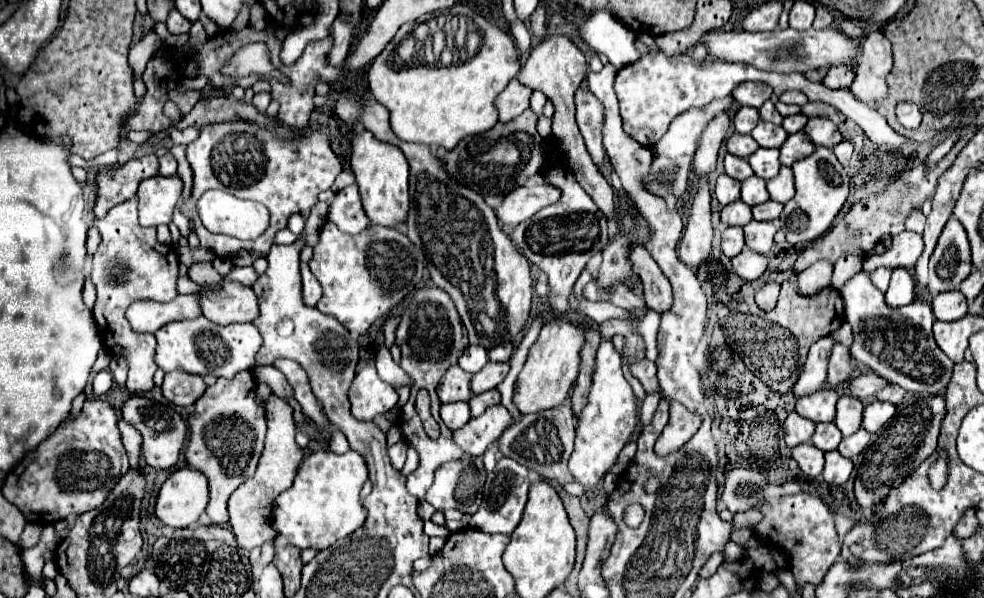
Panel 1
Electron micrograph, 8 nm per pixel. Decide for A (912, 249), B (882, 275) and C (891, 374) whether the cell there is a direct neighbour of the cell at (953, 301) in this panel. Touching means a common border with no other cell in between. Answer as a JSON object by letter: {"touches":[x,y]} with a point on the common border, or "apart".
{"A":"apart","B":"apart","C":{"touches":[932,311]}}

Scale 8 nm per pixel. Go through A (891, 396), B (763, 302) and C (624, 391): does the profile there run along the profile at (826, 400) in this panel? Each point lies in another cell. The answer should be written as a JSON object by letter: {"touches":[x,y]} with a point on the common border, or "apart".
{"A":"apart","B":"apart","C":"apart"}

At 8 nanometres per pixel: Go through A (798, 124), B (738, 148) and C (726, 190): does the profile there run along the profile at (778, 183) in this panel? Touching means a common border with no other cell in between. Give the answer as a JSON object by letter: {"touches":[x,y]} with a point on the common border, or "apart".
{"A":"apart","B":"apart","C":"apart"}

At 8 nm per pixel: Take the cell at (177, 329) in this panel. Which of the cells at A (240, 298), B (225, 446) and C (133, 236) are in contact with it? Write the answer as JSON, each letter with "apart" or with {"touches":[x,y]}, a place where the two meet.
{"A":{"touches":[226,324]},"B":{"touches":[240,371]},"C":{"touches":[155,350]}}

